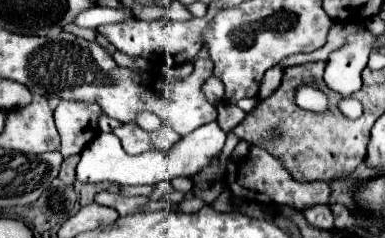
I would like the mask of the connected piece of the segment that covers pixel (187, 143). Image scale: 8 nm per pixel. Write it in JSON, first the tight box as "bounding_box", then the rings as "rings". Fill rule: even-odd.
{"bounding_box":[77,123,225,185],"rings":[[[207,123],[195,129],[191,135],[185,135],[171,151],[147,151],[141,155],[127,155],[113,133],[99,133],[81,153],[81,161],[77,163],[77,181],[81,183],[117,183],[117,185],[155,185],[163,179],[173,177],[193,177],[203,167],[211,163],[215,155],[223,149],[225,135],[217,123]]]}

